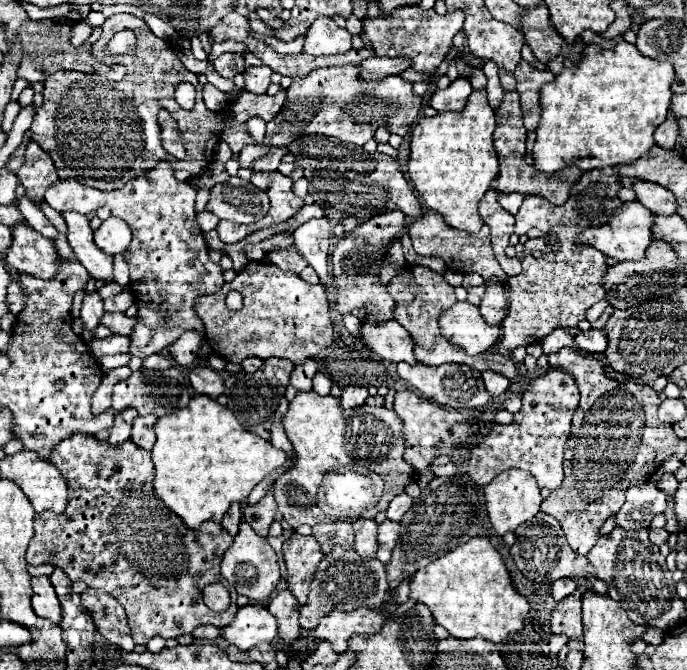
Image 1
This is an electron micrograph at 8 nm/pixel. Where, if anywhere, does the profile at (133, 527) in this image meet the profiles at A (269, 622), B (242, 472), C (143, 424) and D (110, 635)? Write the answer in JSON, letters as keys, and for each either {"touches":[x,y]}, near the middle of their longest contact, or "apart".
{"A":{"touches":[232,619]},"B":{"touches":[169,507]},"C":{"touches":[139,447]},"D":{"touches":[120,606]}}

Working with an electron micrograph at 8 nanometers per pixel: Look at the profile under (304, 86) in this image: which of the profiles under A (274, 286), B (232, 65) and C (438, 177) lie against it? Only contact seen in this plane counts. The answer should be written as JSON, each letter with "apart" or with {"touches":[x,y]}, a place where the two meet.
{"A":"apart","B":"apart","C":{"touches":[414,122]}}

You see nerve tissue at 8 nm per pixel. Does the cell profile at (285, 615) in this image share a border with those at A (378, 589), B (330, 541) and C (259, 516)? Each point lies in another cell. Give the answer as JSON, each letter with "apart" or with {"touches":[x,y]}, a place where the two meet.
{"A":{"touches":[299,620]},"B":"apart","C":"apart"}

